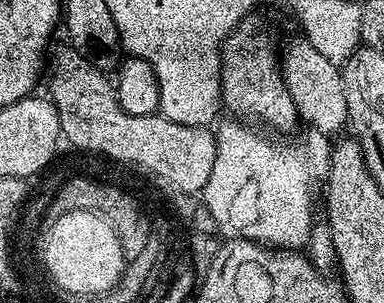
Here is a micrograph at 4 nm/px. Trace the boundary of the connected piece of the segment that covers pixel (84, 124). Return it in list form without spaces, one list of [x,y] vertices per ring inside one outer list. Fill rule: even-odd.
[[[56,48],[48,60],[48,99],[56,106],[65,139],[146,164],[146,167],[170,177],[179,187],[206,185],[208,174],[212,174],[212,162],[216,162],[215,133],[209,127],[180,126],[161,114],[128,114],[128,110],[120,106],[115,85],[103,69],[88,62],[88,58],[75,48]]]

